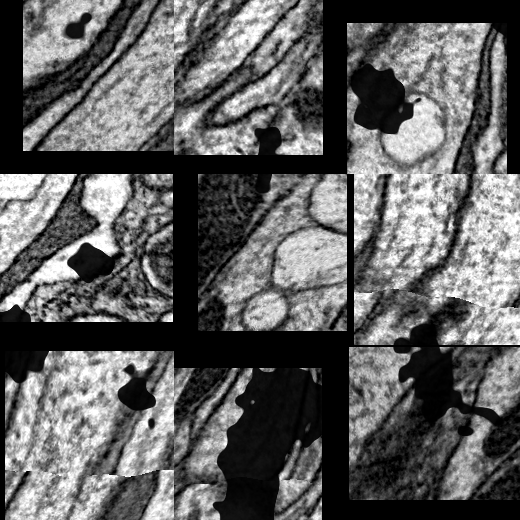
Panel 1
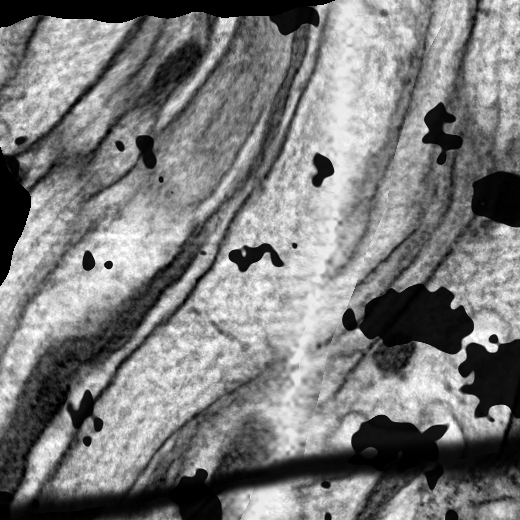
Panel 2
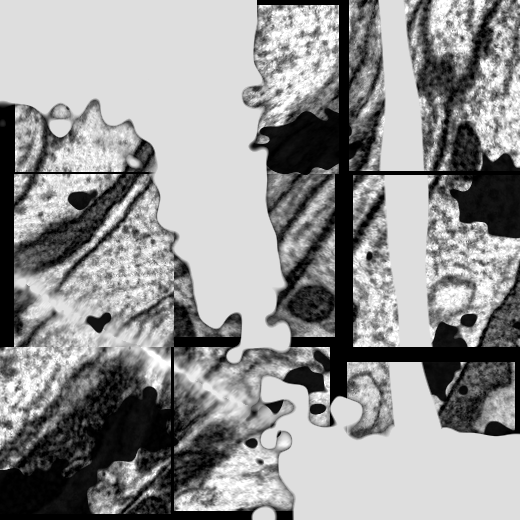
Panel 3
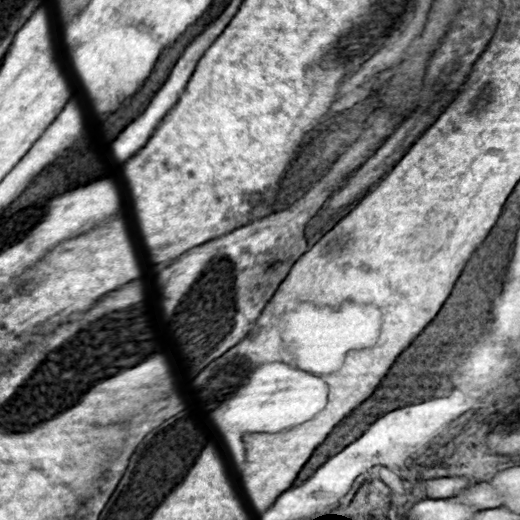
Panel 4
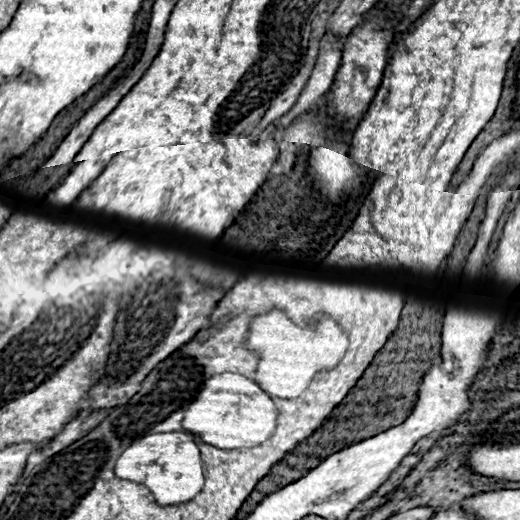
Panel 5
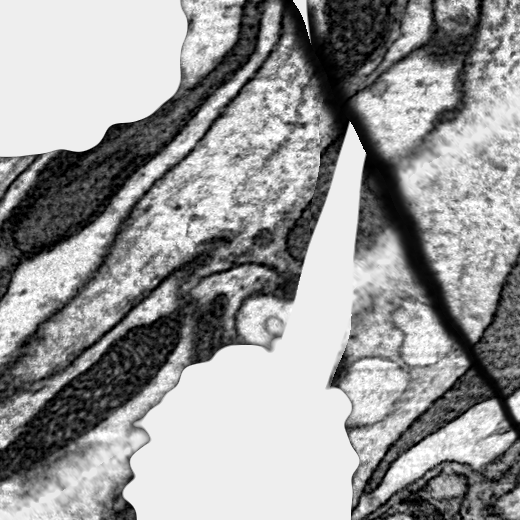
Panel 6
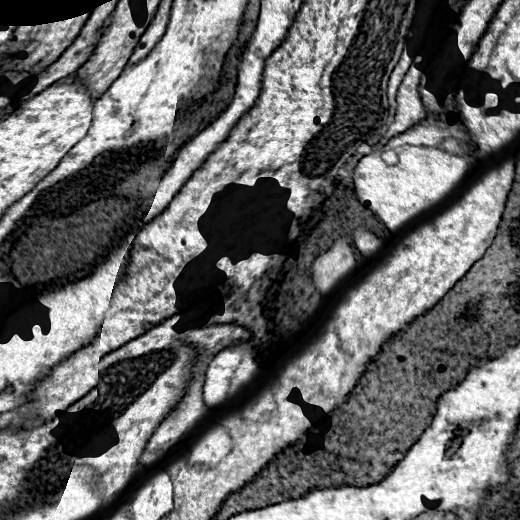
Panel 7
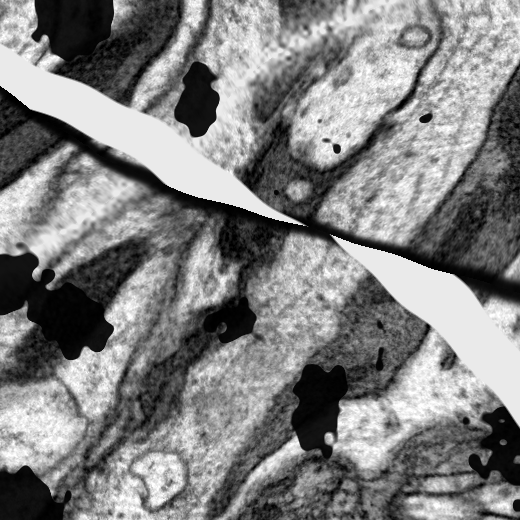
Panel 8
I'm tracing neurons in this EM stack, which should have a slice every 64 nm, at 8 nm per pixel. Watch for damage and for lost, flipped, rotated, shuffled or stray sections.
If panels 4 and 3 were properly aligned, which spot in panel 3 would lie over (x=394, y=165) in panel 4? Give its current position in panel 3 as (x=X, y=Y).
(x=359, y=231)

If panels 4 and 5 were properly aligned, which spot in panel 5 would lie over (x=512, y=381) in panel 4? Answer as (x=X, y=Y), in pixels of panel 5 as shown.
(x=463, y=400)

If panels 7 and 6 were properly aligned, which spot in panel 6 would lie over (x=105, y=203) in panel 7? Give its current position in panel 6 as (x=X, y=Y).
(x=120, y=149)

